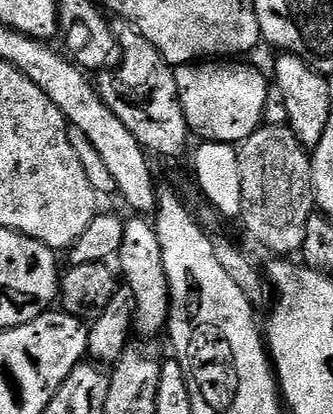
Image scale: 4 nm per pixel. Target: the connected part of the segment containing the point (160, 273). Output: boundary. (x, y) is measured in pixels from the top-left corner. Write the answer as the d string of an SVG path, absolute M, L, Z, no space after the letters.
M132 216L124 223L122 232L122 248L118 255L119 273L122 275L123 285L130 292L134 292L136 301L136 317L134 330L137 335L152 338L155 334L163 335L168 324L168 281L166 268L162 264L162 244L158 240L155 225L147 217Z

